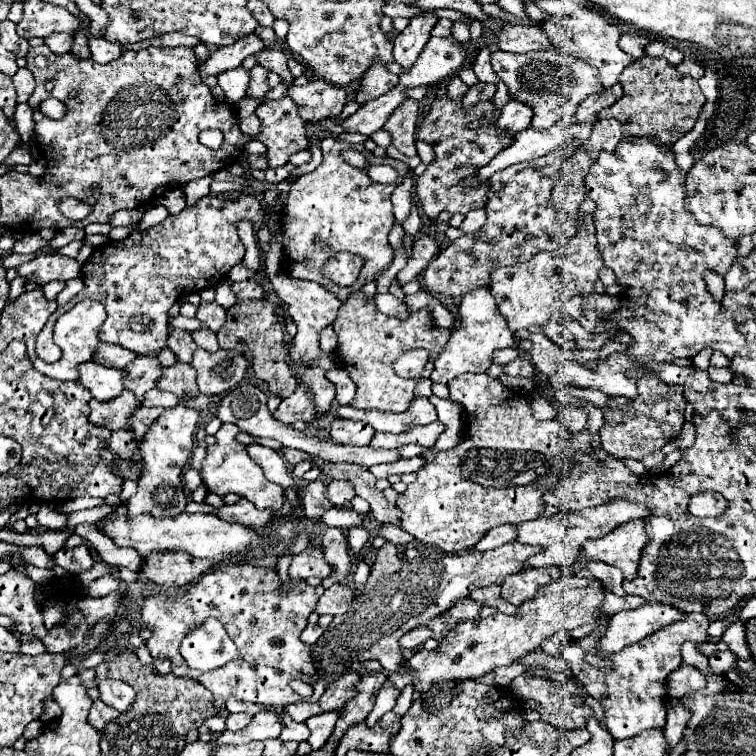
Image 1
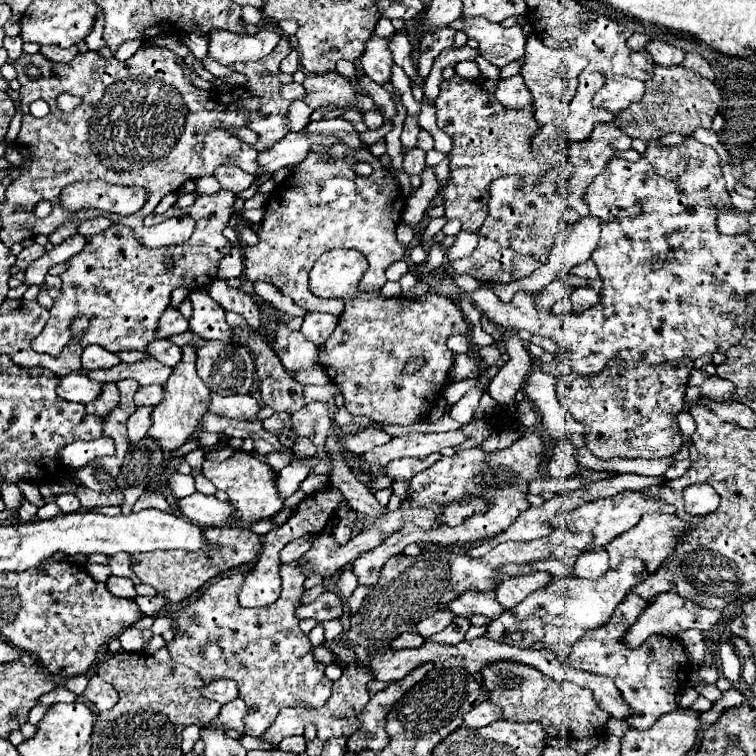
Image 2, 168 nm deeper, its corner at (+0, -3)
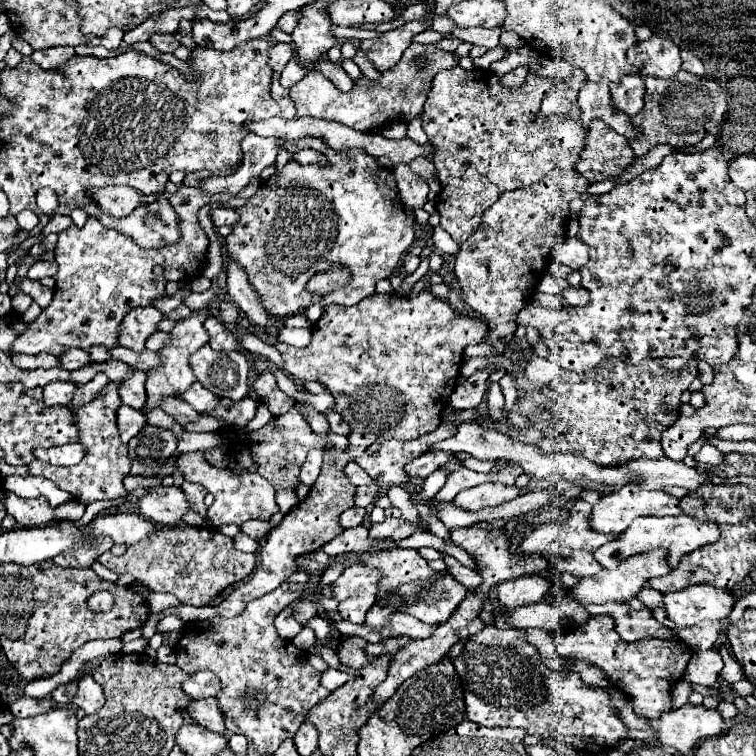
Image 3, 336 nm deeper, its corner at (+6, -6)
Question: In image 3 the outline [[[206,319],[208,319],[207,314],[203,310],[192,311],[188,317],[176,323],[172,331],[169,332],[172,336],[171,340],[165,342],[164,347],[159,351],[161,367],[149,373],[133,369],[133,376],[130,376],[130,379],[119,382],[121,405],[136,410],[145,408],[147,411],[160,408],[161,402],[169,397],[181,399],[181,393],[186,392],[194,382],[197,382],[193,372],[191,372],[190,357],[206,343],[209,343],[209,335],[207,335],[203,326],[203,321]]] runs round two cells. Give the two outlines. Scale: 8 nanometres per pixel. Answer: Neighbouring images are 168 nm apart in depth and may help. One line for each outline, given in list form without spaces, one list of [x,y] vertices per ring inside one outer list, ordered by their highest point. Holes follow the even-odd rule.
[[[203,310],[192,311],[188,317],[179,320],[172,331],[169,332],[172,336],[171,340],[165,342],[164,347],[159,351],[161,367],[146,373],[147,402],[144,406],[146,411],[160,408],[161,402],[169,397],[181,399],[181,393],[186,392],[194,382],[197,382],[193,372],[191,372],[190,357],[206,343],[209,343],[209,335],[207,335],[203,326],[203,321],[206,319],[208,319],[207,314]]]
[[[133,369],[130,379],[119,382],[119,396],[121,405],[140,410],[147,402],[146,373]]]

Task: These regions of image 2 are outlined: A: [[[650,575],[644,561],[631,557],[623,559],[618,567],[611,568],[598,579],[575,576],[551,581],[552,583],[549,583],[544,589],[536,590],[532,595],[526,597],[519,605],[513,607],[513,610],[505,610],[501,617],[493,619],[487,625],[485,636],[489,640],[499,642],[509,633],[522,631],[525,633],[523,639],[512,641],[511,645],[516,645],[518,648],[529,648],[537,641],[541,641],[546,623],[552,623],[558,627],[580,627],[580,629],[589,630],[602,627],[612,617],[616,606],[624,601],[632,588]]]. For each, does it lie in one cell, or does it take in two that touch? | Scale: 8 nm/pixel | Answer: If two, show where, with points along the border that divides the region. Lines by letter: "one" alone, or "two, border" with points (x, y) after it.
A: one

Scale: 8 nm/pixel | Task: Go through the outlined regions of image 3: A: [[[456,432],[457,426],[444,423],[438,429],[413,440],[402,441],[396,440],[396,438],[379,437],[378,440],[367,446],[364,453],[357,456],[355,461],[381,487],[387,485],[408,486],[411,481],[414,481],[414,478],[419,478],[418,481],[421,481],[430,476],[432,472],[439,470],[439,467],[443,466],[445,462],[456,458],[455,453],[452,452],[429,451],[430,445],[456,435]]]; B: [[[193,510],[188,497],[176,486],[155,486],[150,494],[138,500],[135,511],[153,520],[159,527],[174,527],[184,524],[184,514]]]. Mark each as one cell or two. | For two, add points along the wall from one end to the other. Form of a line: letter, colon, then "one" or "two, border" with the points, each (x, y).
A: two, border (428, 451), (418, 454), (404, 467), (405, 473), (411, 480)
B: one

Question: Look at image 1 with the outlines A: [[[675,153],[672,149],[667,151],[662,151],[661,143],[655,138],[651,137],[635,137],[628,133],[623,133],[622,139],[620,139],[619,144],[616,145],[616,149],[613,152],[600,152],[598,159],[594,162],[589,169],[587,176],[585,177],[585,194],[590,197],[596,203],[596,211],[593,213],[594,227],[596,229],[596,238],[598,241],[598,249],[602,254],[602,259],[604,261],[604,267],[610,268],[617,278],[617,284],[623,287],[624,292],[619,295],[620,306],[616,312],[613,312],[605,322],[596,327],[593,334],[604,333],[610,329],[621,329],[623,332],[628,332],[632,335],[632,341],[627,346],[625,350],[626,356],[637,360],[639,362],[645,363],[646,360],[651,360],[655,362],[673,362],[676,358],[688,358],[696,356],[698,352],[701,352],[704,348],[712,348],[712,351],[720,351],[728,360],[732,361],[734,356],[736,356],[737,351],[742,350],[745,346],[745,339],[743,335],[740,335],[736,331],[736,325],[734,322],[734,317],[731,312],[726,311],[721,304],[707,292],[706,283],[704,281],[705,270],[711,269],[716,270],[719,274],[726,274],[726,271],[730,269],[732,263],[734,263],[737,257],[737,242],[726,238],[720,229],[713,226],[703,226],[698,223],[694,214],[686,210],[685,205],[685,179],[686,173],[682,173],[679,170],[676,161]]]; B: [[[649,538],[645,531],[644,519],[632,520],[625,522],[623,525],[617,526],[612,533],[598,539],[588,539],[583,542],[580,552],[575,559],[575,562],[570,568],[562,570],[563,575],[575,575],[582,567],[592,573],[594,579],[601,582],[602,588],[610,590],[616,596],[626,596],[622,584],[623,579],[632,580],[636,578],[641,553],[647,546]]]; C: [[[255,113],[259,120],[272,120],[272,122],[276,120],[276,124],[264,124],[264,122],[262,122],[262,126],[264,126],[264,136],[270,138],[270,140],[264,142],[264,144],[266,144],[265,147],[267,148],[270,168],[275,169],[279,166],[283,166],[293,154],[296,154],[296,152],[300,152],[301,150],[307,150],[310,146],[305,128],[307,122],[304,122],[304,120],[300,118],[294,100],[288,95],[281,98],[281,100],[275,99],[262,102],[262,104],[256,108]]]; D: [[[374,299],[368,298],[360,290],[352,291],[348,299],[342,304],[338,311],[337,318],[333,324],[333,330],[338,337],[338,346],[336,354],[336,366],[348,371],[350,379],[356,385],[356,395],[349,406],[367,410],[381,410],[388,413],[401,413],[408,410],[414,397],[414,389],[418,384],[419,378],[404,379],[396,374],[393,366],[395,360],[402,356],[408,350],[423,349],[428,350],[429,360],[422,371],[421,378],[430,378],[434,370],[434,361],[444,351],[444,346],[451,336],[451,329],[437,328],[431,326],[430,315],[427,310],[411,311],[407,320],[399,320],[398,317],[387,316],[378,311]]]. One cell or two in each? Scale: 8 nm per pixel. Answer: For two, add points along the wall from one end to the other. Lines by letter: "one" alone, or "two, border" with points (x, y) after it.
A: one
B: two, border (583, 566), (582, 563), (585, 560), (603, 561), (617, 567), (621, 571), (623, 578)
C: one
D: one

